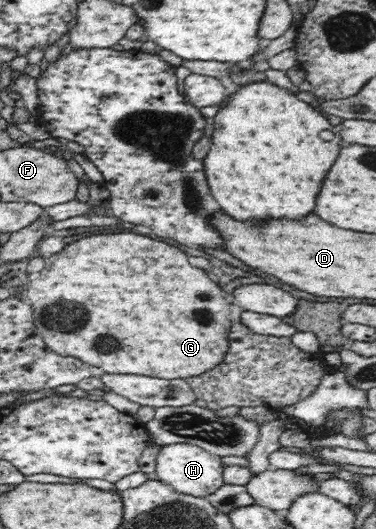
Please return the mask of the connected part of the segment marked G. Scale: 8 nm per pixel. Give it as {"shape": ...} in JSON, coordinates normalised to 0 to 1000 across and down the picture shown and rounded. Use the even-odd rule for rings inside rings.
{"shape":[[[372,442],[239,446],[176,463],[154,480],[114,486],[112,510],[74,522],[59,561],[96,597],[112,597],[112,586],[144,575],[133,590],[117,594],[122,616],[165,628],[202,628],[266,669],[309,662],[362,662],[383,665],[383,673],[415,669],[415,696],[399,699],[410,707],[383,711],[441,718],[503,716],[564,699],[596,681],[606,665],[606,631],[620,612],[612,607],[614,575],[585,539],[564,533],[543,510],[505,503],[500,488],[473,469]],[[197,571],[218,575],[229,590],[202,590]]]}

